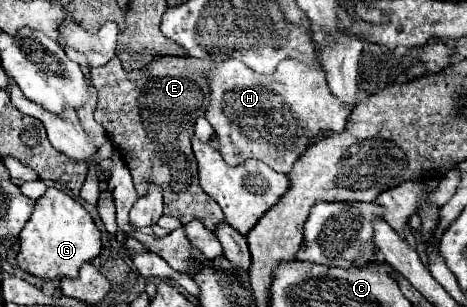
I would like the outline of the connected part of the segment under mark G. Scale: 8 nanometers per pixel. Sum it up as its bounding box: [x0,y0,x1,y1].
[16,187,100,281]

